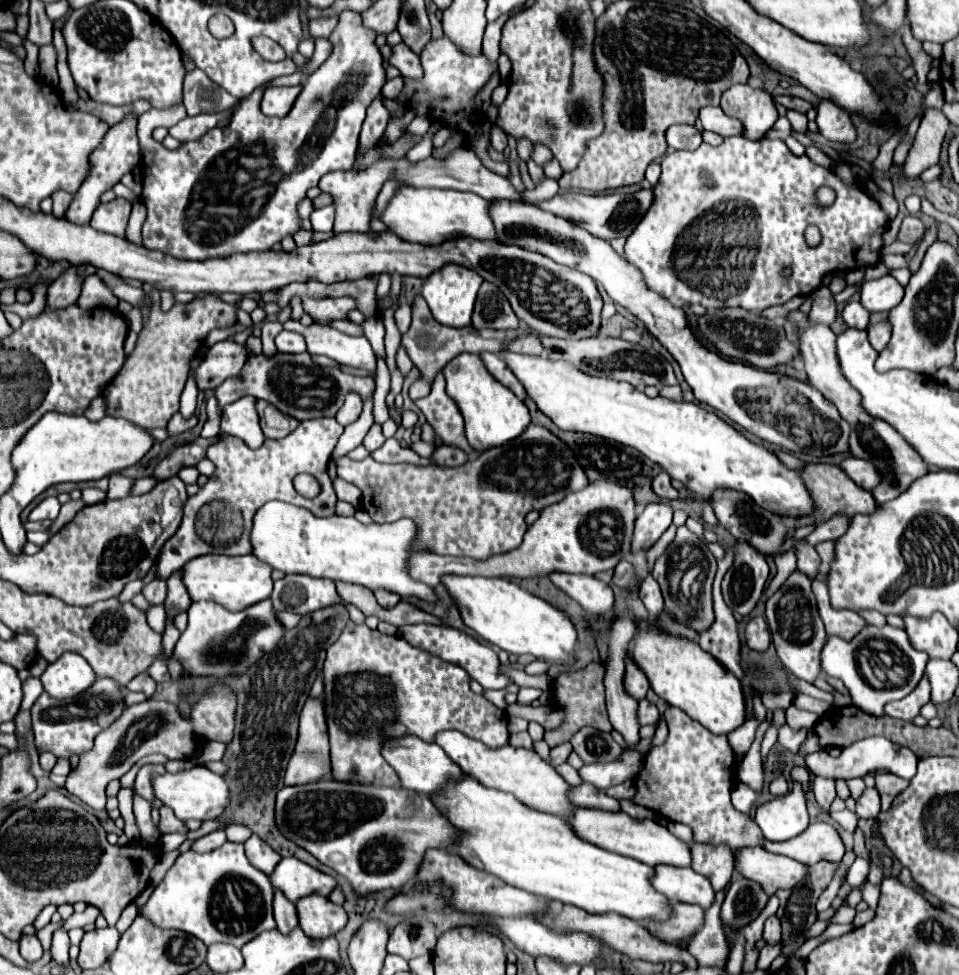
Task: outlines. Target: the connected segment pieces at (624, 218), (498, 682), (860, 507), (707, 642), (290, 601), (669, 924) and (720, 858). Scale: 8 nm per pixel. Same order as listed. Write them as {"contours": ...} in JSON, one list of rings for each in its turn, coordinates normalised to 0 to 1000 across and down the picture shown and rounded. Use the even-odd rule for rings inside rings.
{"contours":[[[[667,195],[663,199],[580,199],[576,205],[559,207],[565,215],[571,215],[580,222],[596,226],[611,234],[615,240],[626,242],[628,246],[640,246],[644,242],[655,242],[663,230],[669,226],[674,215],[680,209],[680,195]]],[[[425,640],[415,644],[415,650],[425,658],[432,661],[434,665],[440,665],[442,669],[448,669],[453,673],[459,673],[461,677],[469,679],[469,681],[478,681],[480,685],[484,685],[492,697],[496,697],[498,702],[503,702],[503,706],[513,706],[513,708],[521,708],[528,706],[532,702],[532,695],[519,689],[521,677],[517,673],[517,669],[509,663],[503,663],[501,658],[496,658],[492,652],[469,644],[469,642],[455,642],[455,640]]],[[[838,476],[838,480],[834,482],[834,488],[840,494],[840,498],[845,501],[845,509],[849,509],[849,513],[853,513],[853,523],[849,521],[849,525],[845,525],[845,529],[843,529],[843,531],[847,531],[847,537],[849,535],[855,537],[855,535],[868,531],[870,527],[884,527],[886,531],[891,527],[909,527],[916,519],[905,503],[891,496],[886,492],[886,488],[882,488],[882,484],[878,484],[870,476]]],[[[763,562],[757,566],[757,570],[749,576],[749,587],[745,593],[745,630],[747,638],[738,648],[732,650],[728,661],[732,667],[742,671],[755,685],[761,687],[771,697],[775,695],[776,688],[772,683],[772,654],[770,654],[769,638],[763,632],[763,626],[753,615],[753,593],[763,581],[765,566]]],[[[298,589],[294,595],[286,597],[286,607],[282,611],[286,626],[302,626],[307,630],[321,630],[332,624],[356,617],[370,640],[380,640],[382,633],[369,621],[364,619],[350,609],[350,601],[344,595],[334,595],[325,591]]],[[[703,925],[703,939],[699,939],[699,944],[674,944],[674,948],[669,948],[676,956],[682,956],[682,960],[686,960],[686,964],[694,964],[697,968],[709,966],[713,962],[724,960],[734,948],[734,933],[722,927],[711,927],[711,925]]],[[[722,866],[719,876],[724,878],[722,892],[736,898],[745,907],[745,915],[751,915],[759,909],[765,892],[765,876],[761,868],[742,868],[742,866]]]]}

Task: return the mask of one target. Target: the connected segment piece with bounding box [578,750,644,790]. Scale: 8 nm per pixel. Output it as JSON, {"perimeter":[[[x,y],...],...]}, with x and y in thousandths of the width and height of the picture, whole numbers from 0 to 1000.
{"perimeter":[[[651,769],[651,773],[634,784],[611,784],[603,790],[609,802],[619,804],[624,810],[632,810],[636,806],[649,804],[651,800],[659,800],[665,796],[669,788],[672,775],[667,771]]]}

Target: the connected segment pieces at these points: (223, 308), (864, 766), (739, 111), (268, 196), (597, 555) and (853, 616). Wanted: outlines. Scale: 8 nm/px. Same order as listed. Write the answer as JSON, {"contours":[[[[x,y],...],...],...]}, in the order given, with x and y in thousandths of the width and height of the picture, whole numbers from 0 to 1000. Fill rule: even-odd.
{"contours":[[[[164,296],[158,298],[162,299],[155,302],[158,306],[156,324],[148,341],[144,343],[142,357],[131,367],[123,386],[115,390],[115,396],[111,396],[111,402],[106,402],[106,406],[111,408],[113,427],[131,429],[154,441],[173,439],[179,425],[186,423],[188,404],[192,400],[192,394],[198,382],[198,369],[213,353],[217,341],[223,336],[244,334],[248,330],[246,326],[248,316],[223,302],[204,306],[198,312],[184,310],[179,318],[169,320],[167,298]]],[[[909,755],[909,757],[901,757],[897,761],[891,761],[886,767],[880,767],[878,773],[873,777],[865,775],[861,769],[858,769],[847,772],[839,778],[839,785],[846,793],[871,801],[874,799],[883,801],[886,798],[899,798],[907,790],[920,790],[920,788],[928,790],[930,794],[934,794],[943,800],[949,800],[955,794],[955,784],[957,784],[957,777],[951,769],[936,765],[936,763],[930,763],[928,759],[924,759],[920,755]],[[861,784],[865,784],[865,786],[861,786]]],[[[765,86],[753,96],[753,113],[776,125],[776,139],[780,144],[792,144],[803,129],[811,123],[811,113],[805,98],[795,90],[780,86]]],[[[369,10],[355,14],[352,27],[344,35],[346,55],[342,62],[315,86],[315,96],[296,121],[275,119],[271,113],[273,90],[267,90],[254,101],[244,115],[240,129],[221,131],[209,144],[192,146],[186,154],[173,154],[158,142],[163,129],[174,124],[192,121],[192,109],[184,107],[173,113],[156,112],[144,121],[144,144],[148,152],[148,207],[154,213],[154,224],[148,234],[148,250],[154,256],[167,256],[190,267],[217,267],[236,265],[248,258],[273,258],[296,242],[313,236],[309,209],[319,203],[319,197],[332,185],[348,174],[365,174],[371,164],[373,137],[382,119],[382,111],[396,96],[403,76],[398,55],[392,47],[390,33],[377,29],[377,16]]],[[[634,492],[615,494],[609,503],[592,507],[586,515],[580,515],[563,525],[563,531],[551,542],[544,560],[538,564],[511,570],[511,574],[494,574],[494,572],[478,572],[478,570],[457,570],[450,566],[440,566],[428,570],[428,589],[448,603],[459,601],[459,593],[463,589],[480,589],[480,591],[519,591],[519,593],[555,593],[567,591],[576,585],[588,587],[607,587],[607,589],[624,589],[640,583],[649,572],[653,572],[657,564],[657,550],[661,542],[661,511],[659,505],[651,498],[644,498]],[[619,525],[634,525],[644,533],[644,548],[630,548],[630,537],[624,533]],[[615,531],[615,537],[613,537]],[[624,548],[624,554],[621,554]],[[621,556],[628,556],[634,564],[647,558],[636,566],[621,566]]],[[[849,595],[847,597],[847,607],[851,611],[851,619],[853,619],[853,630],[859,638],[861,650],[863,652],[874,652],[880,656],[888,656],[903,640],[903,636],[899,632],[895,632],[893,628],[886,626],[870,626],[865,622],[865,611],[863,611],[863,603],[859,597]]]]}

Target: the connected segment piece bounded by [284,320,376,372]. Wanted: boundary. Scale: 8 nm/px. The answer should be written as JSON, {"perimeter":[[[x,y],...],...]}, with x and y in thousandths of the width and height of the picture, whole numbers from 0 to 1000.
{"perimeter":[[[300,328],[296,336],[313,341],[319,347],[323,363],[338,363],[355,373],[380,377],[384,382],[392,379],[392,365],[380,345],[363,345],[336,332],[325,332],[317,336],[311,328]]]}

